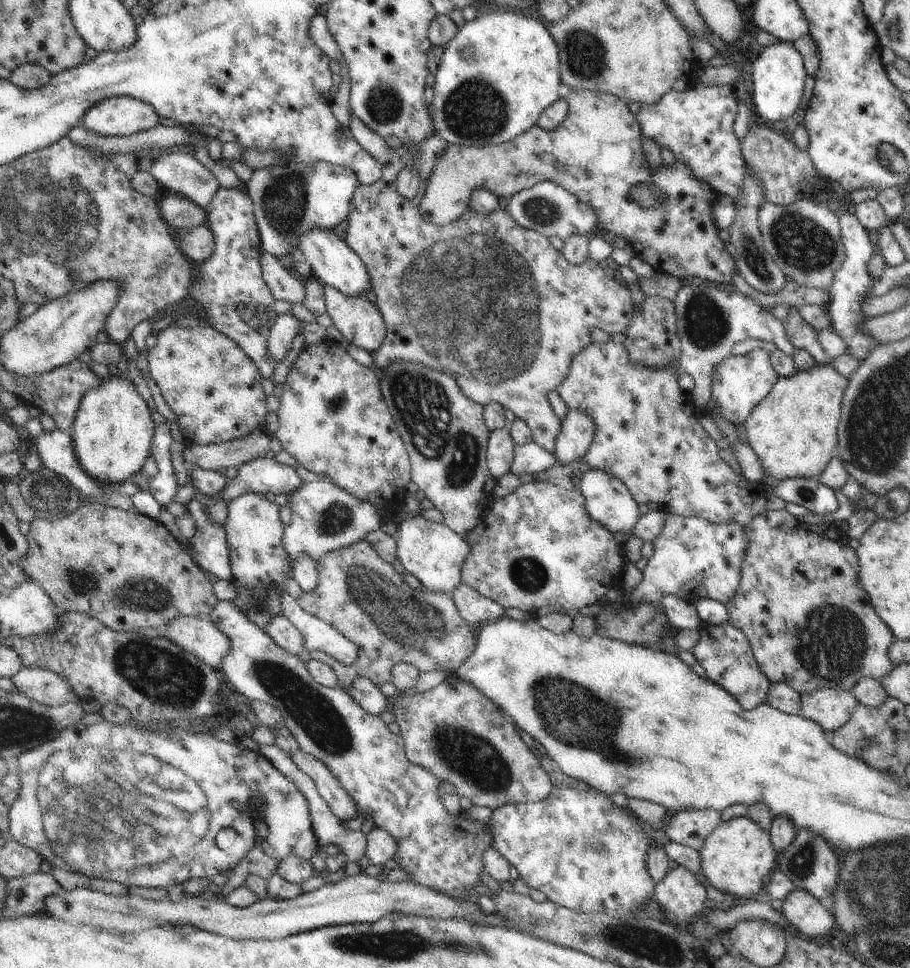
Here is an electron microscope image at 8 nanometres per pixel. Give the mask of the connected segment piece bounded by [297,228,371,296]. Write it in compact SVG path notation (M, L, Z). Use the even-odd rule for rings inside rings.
M312 229L301 236L297 247L302 250L305 260L310 264L311 272L323 285L333 286L348 296L366 294L366 289L371 288L369 274L361 258L346 244L346 241L338 237L333 229Z

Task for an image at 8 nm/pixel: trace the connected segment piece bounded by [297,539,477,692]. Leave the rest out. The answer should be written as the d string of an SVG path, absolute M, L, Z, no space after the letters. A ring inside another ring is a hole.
M366 539L325 554L317 561L317 571L317 587L313 591L303 592L297 601L308 614L317 616L327 625L333 626L358 646L356 662L351 665L341 663L324 651L311 652L312 659L321 660L334 669L339 686L346 692L358 677L366 677L377 687L381 687L391 680L392 669L399 662L410 663L421 673L448 671L451 674L474 652L477 643L475 630L460 616L453 596L424 588L412 589L403 576L388 564Z

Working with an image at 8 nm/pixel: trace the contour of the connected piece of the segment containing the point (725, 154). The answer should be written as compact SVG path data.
M692 84L689 89L677 91L670 89L654 104L642 104L637 114L640 125L640 136L656 141L660 148L668 148L676 161L686 165L695 179L708 183L716 192L727 194L735 201L744 180L745 160L741 151L740 141L734 134L733 124L738 116L737 100L728 85L709 87Z

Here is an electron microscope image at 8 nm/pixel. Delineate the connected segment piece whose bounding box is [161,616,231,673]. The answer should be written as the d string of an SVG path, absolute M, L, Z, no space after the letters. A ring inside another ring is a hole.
M178 617L161 629L161 636L201 658L219 673L223 658L230 650L230 639L208 617Z

